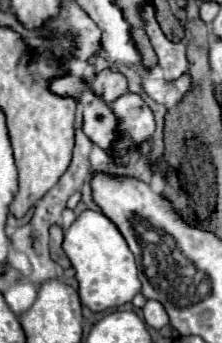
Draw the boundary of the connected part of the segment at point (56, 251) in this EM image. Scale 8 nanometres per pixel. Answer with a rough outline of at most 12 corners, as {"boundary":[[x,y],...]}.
{"boundary":[[50,227],[50,255],[60,267],[68,269],[62,249],[62,229]]}

